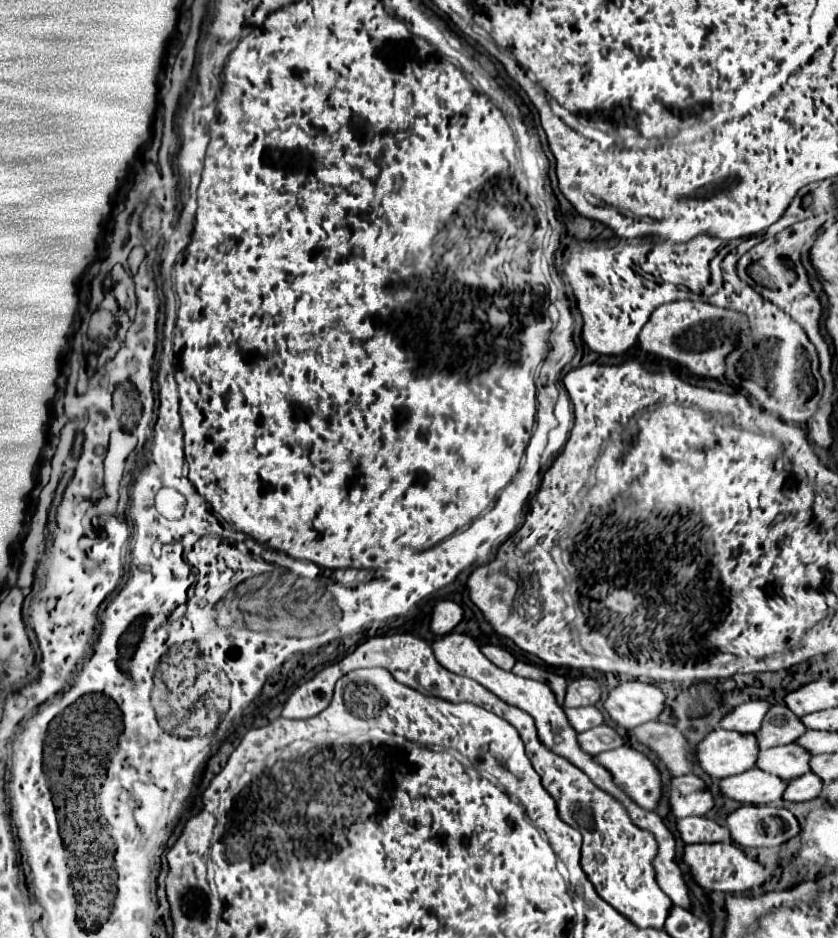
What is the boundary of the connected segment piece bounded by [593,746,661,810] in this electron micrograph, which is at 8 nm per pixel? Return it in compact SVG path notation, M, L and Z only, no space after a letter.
M621 746L593 756L613 776L613 782L641 808L655 810L661 798L659 768L641 752Z

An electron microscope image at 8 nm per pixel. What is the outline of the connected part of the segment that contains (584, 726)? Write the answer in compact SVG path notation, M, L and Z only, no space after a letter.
M585 706L585 708L563 708L569 724L573 724L573 730L585 732L593 726L603 724L603 716L595 706Z

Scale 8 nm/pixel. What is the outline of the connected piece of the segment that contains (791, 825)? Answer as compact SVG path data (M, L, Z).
M739 806L727 816L725 824L731 840L747 848L777 846L799 832L797 818L789 810L775 806Z

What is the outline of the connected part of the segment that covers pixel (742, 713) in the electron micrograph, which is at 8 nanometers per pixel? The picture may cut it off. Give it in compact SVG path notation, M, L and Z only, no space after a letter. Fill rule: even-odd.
M761 700L745 702L745 704L733 708L729 714L725 714L717 722L717 728L737 730L737 732L757 732L769 706L771 706L769 702L761 702Z

